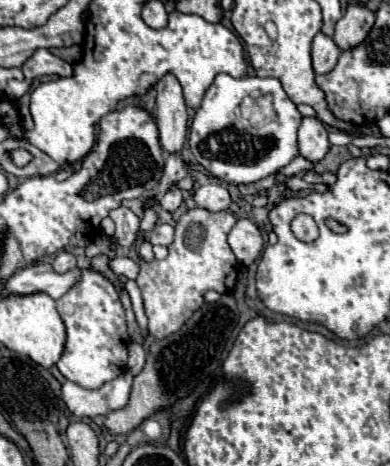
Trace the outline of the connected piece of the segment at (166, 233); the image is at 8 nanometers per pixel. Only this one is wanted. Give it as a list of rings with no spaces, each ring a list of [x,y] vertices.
[[[158,224],[150,232],[150,244],[160,244],[160,246],[170,246],[174,240],[174,228],[170,224]]]

